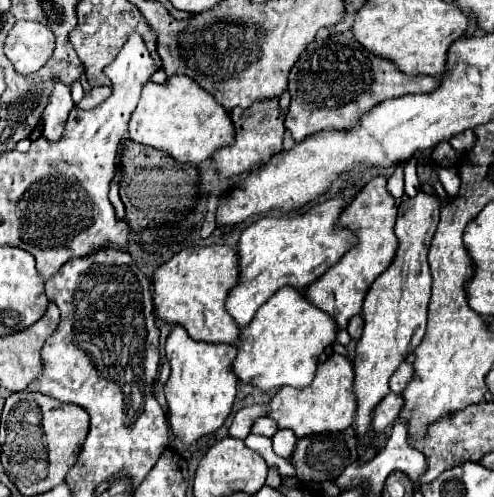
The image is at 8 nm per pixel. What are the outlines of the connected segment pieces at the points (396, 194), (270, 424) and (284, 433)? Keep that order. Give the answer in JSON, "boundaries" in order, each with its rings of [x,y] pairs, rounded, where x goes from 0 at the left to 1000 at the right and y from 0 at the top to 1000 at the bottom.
{"boundaries":[[[[818,328],[804,330],[796,352],[785,360],[783,380],[798,398],[810,398],[818,390]]],[[[540,837],[524,839],[516,845],[510,861],[510,873],[551,879],[563,865],[561,851]]],[[[565,865],[553,877],[553,905],[569,922],[589,922],[597,889],[601,889],[601,881],[597,881],[597,873],[589,865]]]]}

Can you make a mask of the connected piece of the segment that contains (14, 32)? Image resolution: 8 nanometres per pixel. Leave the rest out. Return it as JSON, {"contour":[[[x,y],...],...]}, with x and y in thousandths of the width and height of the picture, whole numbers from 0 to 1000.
{"contour":[[[30,44],[10,80],[10,113],[34,149],[67,149],[103,113],[111,72],[103,56],[79,44]]]}

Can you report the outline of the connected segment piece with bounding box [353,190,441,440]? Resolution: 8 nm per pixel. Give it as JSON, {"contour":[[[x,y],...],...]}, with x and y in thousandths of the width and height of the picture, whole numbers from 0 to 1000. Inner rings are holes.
{"contour":[[[848,382],[840,398],[824,398],[808,410],[808,431],[804,431],[804,451],[800,451],[800,475],[808,483],[804,511],[787,535],[747,579],[739,604],[735,604],[735,628],[731,640],[739,644],[735,656],[735,676],[723,692],[723,716],[715,724],[719,736],[719,797],[723,797],[723,837],[719,837],[719,865],[727,885],[751,865],[751,833],[759,825],[759,813],[787,793],[783,769],[787,757],[804,744],[804,736],[820,724],[820,712],[836,708],[836,696],[844,696],[856,676],[860,676],[860,652],[864,652],[864,612],[868,612],[868,592],[872,592],[872,547],[864,531],[864,507],[881,471],[881,459],[889,451],[889,427],[893,427],[893,406],[885,402],[881,390]]]}

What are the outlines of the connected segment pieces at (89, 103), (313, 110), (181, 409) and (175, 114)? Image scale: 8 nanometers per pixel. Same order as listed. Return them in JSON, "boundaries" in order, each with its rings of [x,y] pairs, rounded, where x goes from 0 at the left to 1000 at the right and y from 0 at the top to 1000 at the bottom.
{"boundaries":[[[[196,173],[196,177],[184,177],[168,197],[164,205],[156,205],[156,217],[164,221],[180,221],[180,217],[192,217],[200,205],[209,205],[209,197],[217,197],[225,189],[221,173]]],[[[646,64],[646,72],[613,101],[589,137],[589,213],[577,233],[577,258],[589,266],[597,286],[609,286],[626,270],[658,258],[706,262],[767,205],[836,185],[872,185],[885,173],[885,157],[824,153],[791,125],[743,105],[735,93],[727,93],[727,85],[719,85],[711,64]]],[[[354,656],[338,680],[334,692],[334,712],[338,724],[346,728],[346,757],[334,773],[334,801],[338,801],[338,821],[342,821],[342,853],[350,873],[370,889],[370,893],[391,893],[407,877],[419,877],[435,869],[439,861],[451,857],[460,837],[468,833],[468,817],[476,805],[476,753],[468,753],[468,728],[476,724],[476,696],[468,692],[411,692],[395,688],[391,680],[379,676],[370,656]]],[[[346,153],[334,169],[298,165],[261,241],[261,278],[269,286],[338,306],[358,326],[383,330],[423,322],[443,294],[468,290],[472,270],[472,245],[460,221],[451,221],[419,181],[379,153]]]]}

